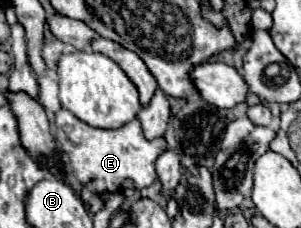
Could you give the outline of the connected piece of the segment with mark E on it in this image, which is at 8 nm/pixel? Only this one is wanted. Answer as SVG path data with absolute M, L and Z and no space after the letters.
M68 109L56 111L52 119L52 131L56 143L66 153L68 171L86 187L90 193L114 193L122 191L124 183L132 183L134 189L150 187L156 181L154 163L166 151L166 139L156 137L148 141L142 135L138 119L118 129L96 129L74 117Z

